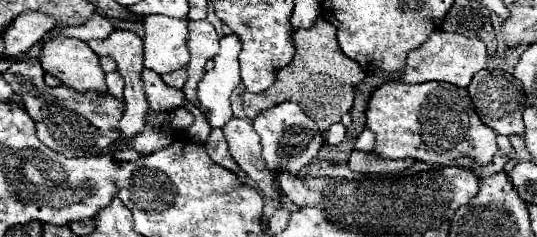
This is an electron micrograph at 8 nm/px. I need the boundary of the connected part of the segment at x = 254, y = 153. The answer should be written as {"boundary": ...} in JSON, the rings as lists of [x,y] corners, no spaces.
{"boundary":[[[230,118],[222,126],[222,132],[226,136],[230,154],[236,160],[236,164],[260,186],[260,190],[266,196],[276,196],[280,188],[262,160],[260,136],[252,128],[252,124],[242,118]]]}

